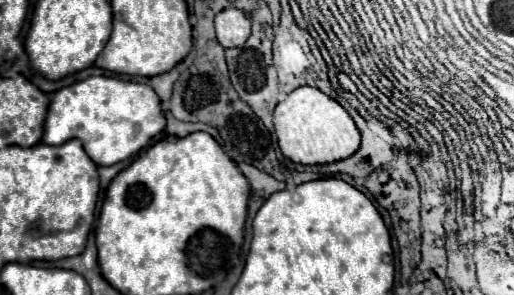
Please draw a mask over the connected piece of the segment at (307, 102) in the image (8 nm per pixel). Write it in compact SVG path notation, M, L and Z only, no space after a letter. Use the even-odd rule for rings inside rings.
M312 87L294 89L276 105L274 129L282 155L300 165L326 165L342 161L354 155L360 147L360 131L346 109L328 95L320 93L320 89Z

